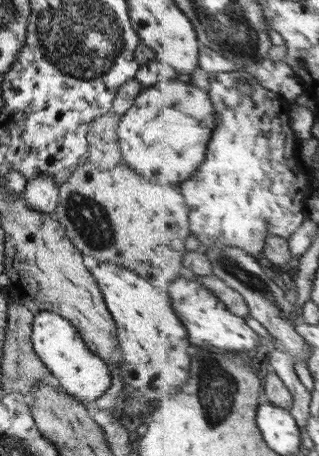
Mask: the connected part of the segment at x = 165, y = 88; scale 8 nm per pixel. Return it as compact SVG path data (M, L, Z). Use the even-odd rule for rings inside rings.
M179 78L169 82L158 82L143 88L137 95L132 107L121 116L117 127L117 140L121 157L136 174L144 179L154 179L162 183L184 183L200 169L208 157L208 143L212 141L214 129L219 127L218 111L210 92L203 91Z

